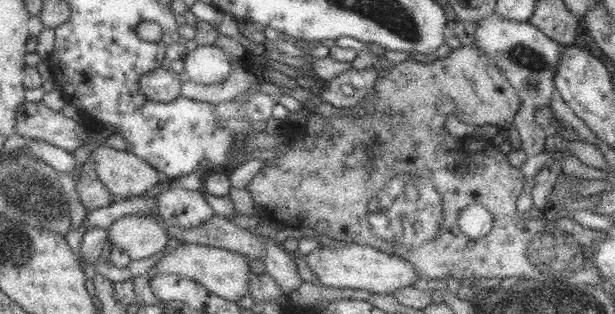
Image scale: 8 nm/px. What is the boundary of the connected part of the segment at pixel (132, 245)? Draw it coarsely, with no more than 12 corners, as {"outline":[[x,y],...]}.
{"outline":[[144,214],[116,220],[111,245],[134,261],[163,251],[166,225]]}

